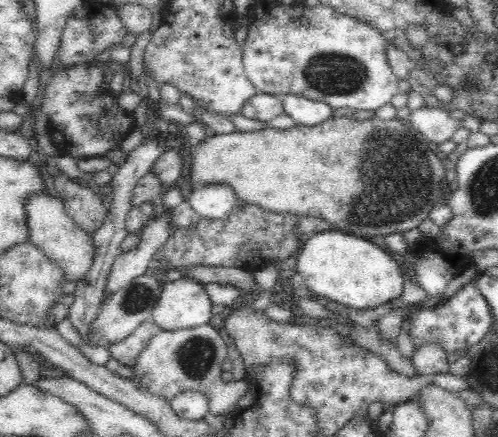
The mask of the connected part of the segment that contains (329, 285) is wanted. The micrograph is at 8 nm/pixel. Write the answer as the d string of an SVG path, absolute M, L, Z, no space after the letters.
M323 230L308 237L296 253L295 271L304 292L321 296L355 309L367 309L400 295L403 287L399 263L389 256L388 250L354 234Z

